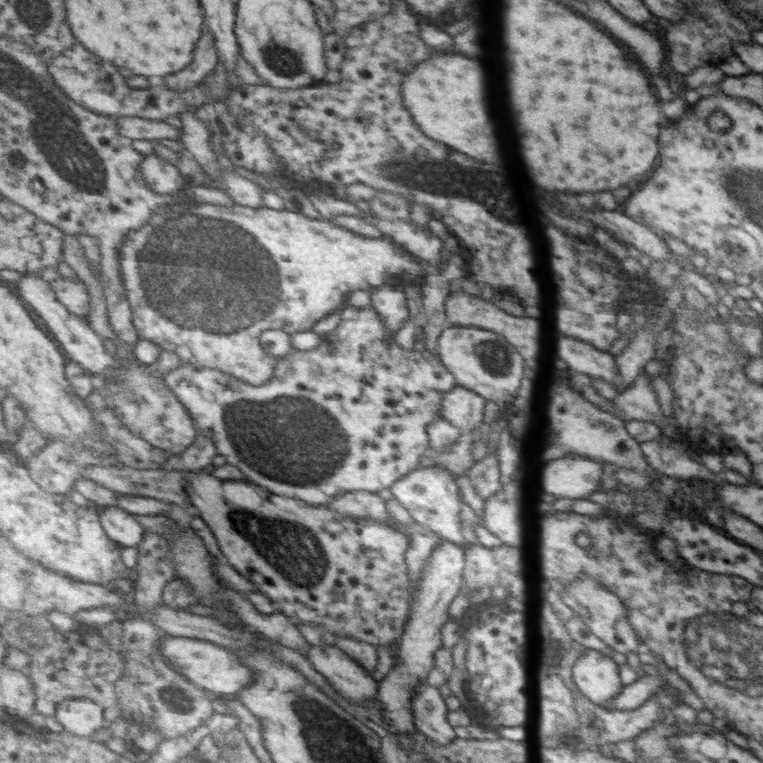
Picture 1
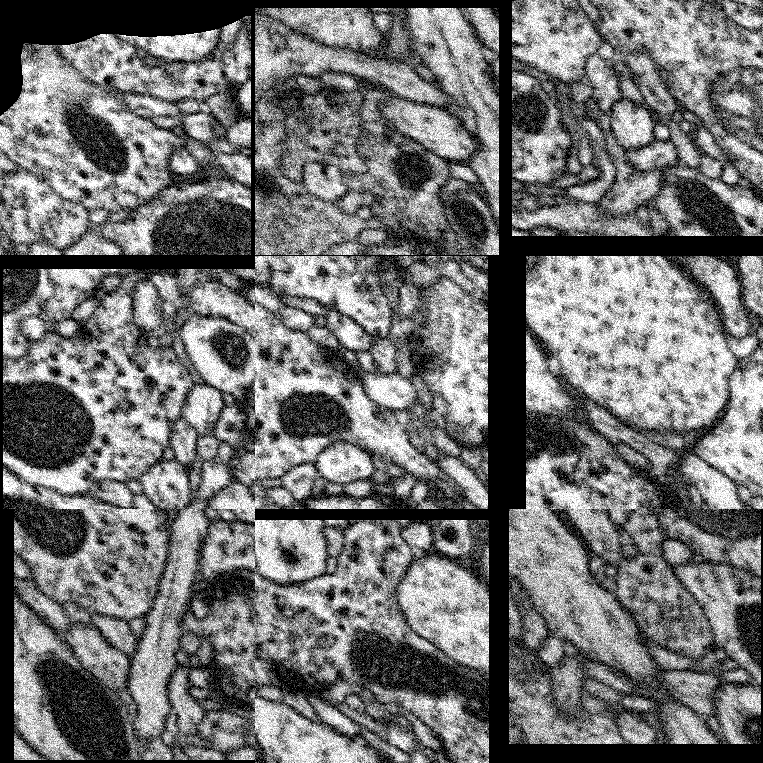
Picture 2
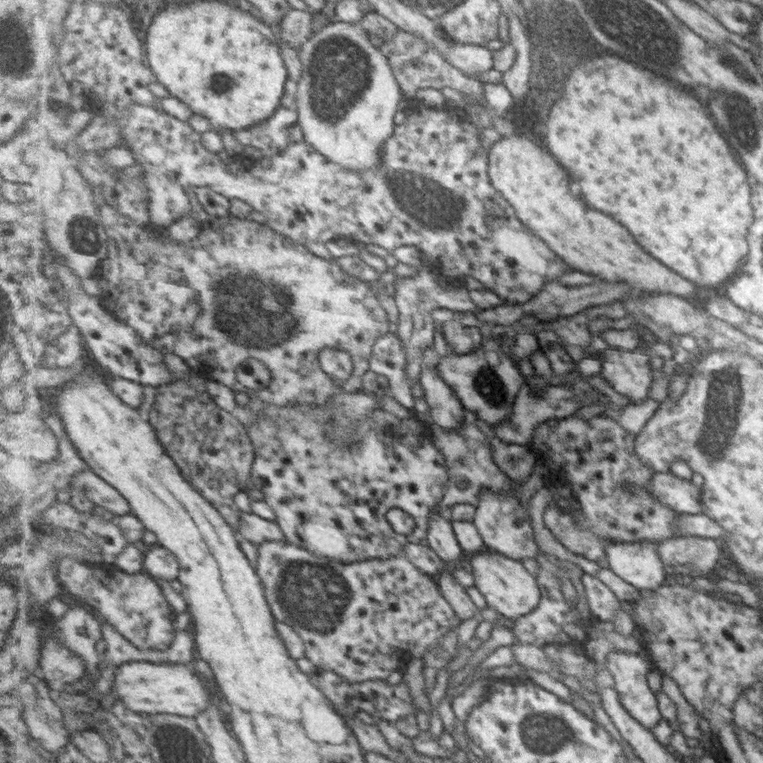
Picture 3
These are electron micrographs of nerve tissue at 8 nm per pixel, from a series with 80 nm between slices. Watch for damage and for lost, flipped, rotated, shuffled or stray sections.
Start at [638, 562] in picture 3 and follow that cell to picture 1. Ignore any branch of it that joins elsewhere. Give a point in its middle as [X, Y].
[574, 477]

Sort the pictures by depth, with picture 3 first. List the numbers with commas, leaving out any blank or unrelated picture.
3, 2, 1

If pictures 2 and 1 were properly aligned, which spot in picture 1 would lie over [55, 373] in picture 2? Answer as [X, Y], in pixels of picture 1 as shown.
[301, 388]

